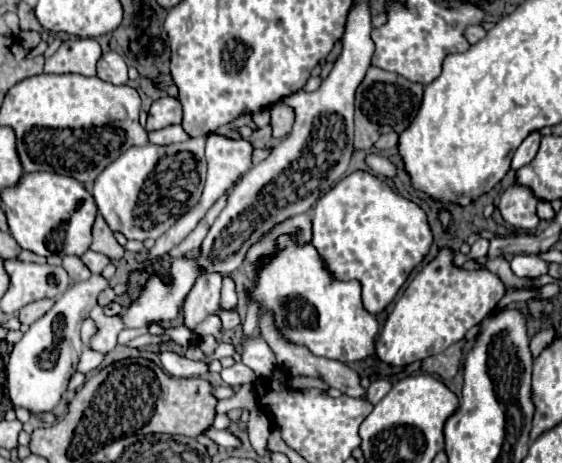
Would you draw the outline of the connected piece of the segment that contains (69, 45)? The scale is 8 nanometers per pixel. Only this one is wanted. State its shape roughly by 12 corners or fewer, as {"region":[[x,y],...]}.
{"region":[[64,40],[46,58],[48,74],[96,76],[100,44]]}

